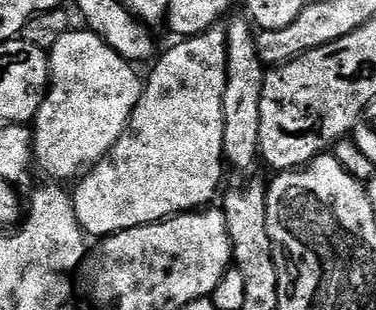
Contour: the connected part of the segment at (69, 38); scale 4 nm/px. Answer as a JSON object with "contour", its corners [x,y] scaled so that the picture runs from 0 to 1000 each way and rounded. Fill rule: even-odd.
{"contour":[[[189,94],[168,106],[130,168],[130,297],[82,400],[96,535],[109,535],[141,577],[202,581],[311,465],[343,406],[343,381],[380,277],[378,245],[364,245],[367,219],[356,206],[316,184],[316,171],[287,152],[250,100],[213,97]]]}

